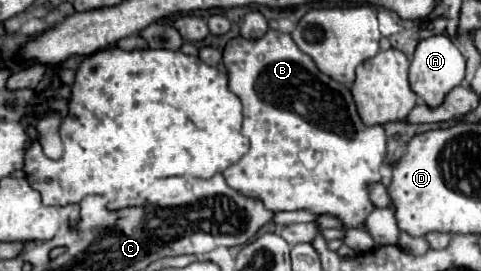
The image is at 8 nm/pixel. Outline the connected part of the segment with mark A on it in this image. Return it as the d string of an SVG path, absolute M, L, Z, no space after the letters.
M435 35L435 37L429 37L429 39L423 39L417 49L415 49L415 57L411 61L411 69L409 69L409 85L413 89L413 93L417 97L421 97L425 101L427 107L435 109L443 103L445 95L461 85L465 77L465 59L463 55L459 53L459 49L455 47L455 43L445 37L445 35Z

